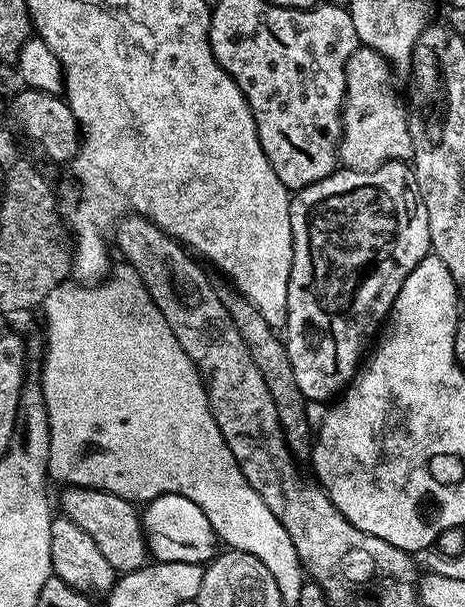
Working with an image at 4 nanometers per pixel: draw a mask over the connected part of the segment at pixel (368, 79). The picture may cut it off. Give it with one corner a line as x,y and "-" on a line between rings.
361,45
350,55
346,63
346,95
344,96
344,111
340,115
340,148
338,150
338,161
343,168
357,169
358,171
370,171
385,165
387,161
404,161
411,158
414,153
412,149
412,129
408,126
409,110
405,102
396,98
396,89
392,86
393,66
378,51

